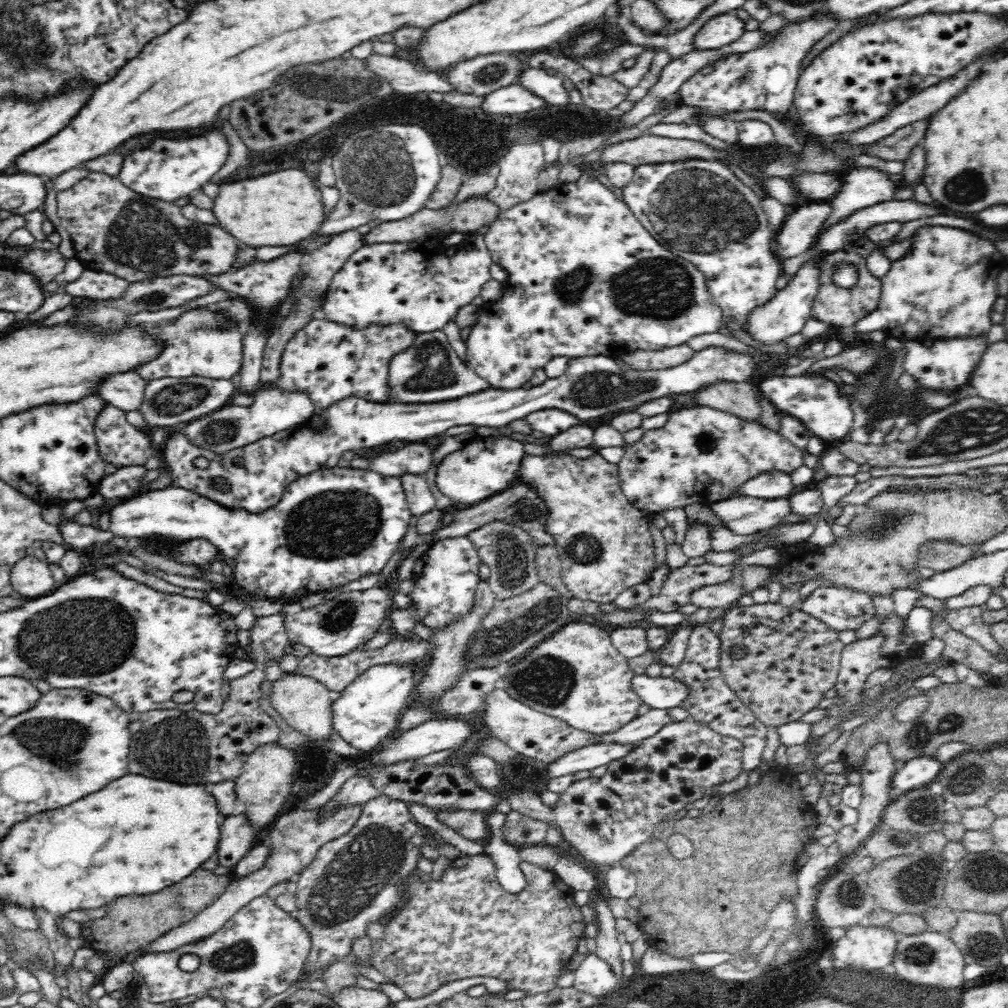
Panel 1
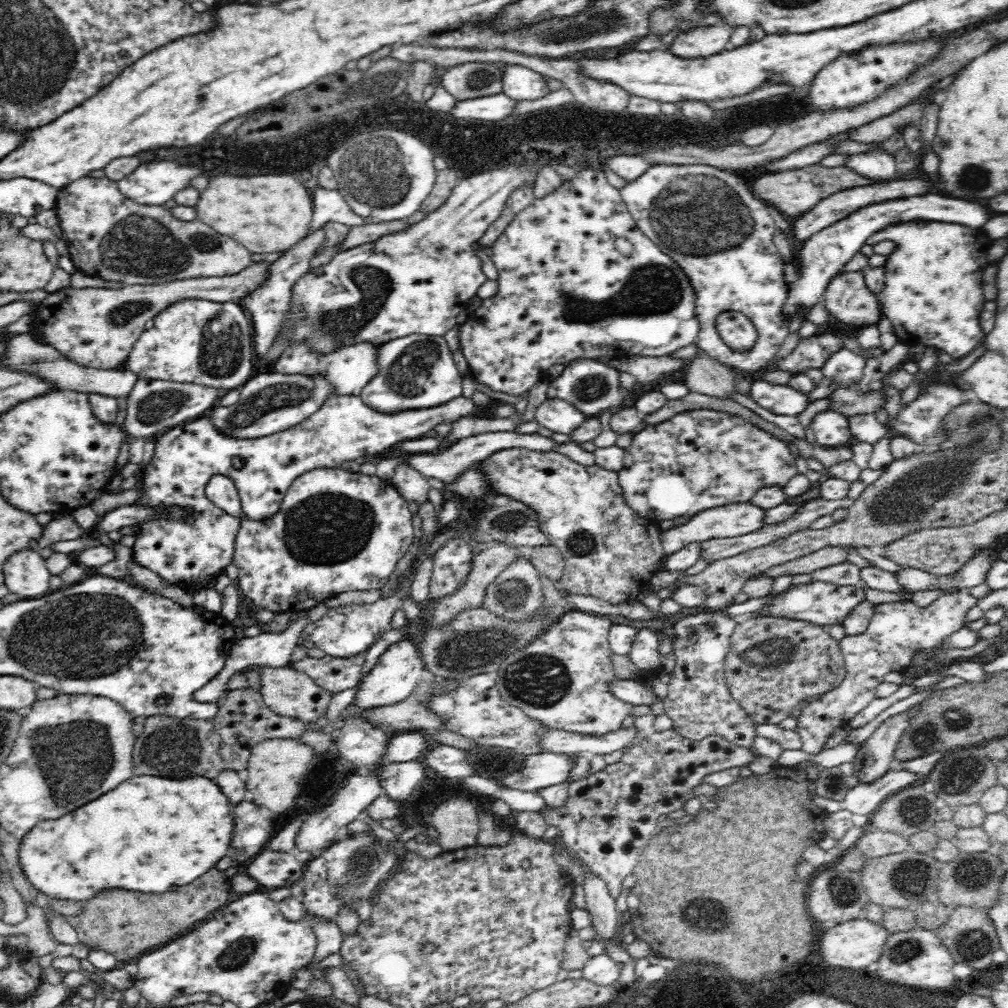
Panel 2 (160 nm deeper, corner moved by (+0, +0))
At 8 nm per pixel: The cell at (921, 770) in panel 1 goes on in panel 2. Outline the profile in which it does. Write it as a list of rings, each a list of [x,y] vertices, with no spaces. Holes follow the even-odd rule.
[[[891,769],[875,782],[859,783],[855,788],[849,789],[841,804],[854,815],[870,816],[890,795],[917,783],[916,774]]]

